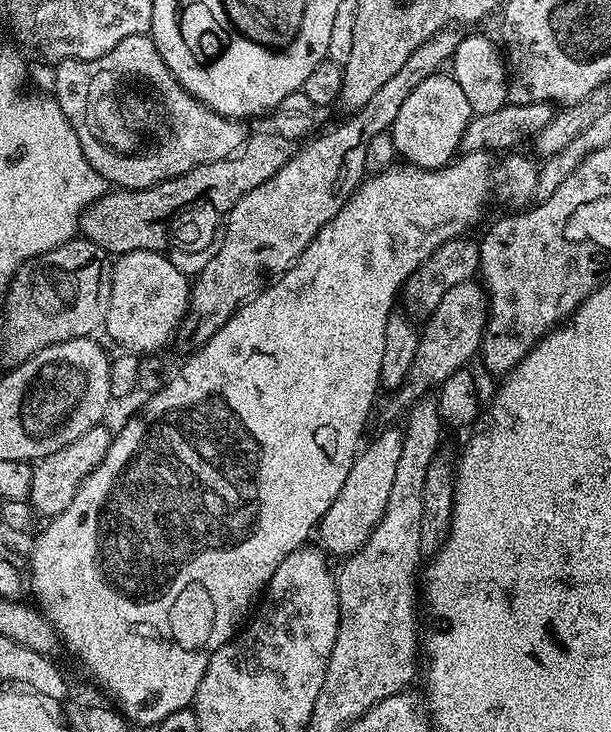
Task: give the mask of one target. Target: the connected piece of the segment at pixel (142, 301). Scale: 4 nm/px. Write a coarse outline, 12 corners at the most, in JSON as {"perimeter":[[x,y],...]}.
{"perimeter":[[163,251],[115,257],[103,331],[160,354],[190,280]]}

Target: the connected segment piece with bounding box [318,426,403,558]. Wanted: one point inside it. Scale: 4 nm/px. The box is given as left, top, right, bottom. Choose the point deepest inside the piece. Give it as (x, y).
(344, 529)

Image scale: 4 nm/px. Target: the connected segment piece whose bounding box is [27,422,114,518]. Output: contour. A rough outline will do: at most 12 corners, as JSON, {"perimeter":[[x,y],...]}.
{"perimeter":[[104,422],[32,464],[27,501],[37,517],[62,514],[106,458]]}

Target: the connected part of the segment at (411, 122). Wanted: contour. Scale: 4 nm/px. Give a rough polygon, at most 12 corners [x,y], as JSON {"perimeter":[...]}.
{"perimeter":[[455,76],[410,90],[392,123],[397,153],[444,168],[473,115]]}

